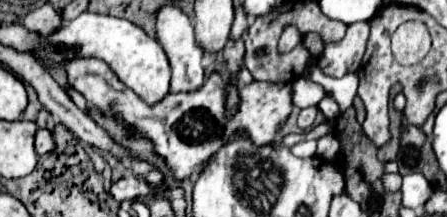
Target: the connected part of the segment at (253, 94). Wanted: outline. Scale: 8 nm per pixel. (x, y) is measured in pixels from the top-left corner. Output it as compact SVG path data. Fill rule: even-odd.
M73 59L65 63L65 69L69 73L71 87L79 91L93 107L97 107L99 113L119 121L123 129L127 129L129 137L151 141L155 155L163 157L165 165L177 181L185 181L195 171L201 171L205 163L237 133L245 133L257 147L273 143L293 147L305 139L305 135L279 137L283 123L293 111L291 83L269 83L257 79L251 83L239 83L239 79L233 75L221 75L219 71L213 71L199 89L187 93L169 93L161 103L157 103L157 107L149 107L129 87L125 87L101 59ZM231 85L239 93L235 115L227 113L227 89Z

